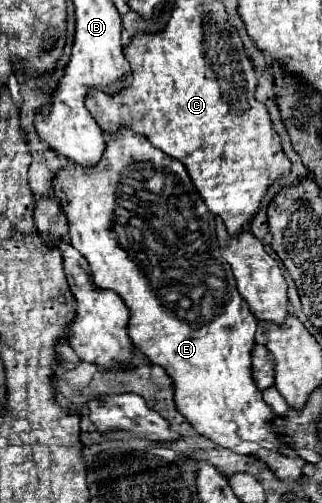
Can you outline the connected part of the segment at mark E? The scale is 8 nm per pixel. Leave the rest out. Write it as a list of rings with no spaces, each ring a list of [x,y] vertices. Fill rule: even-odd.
[[[119,127],[117,133],[109,135],[109,141],[105,145],[105,153],[101,157],[101,161],[97,165],[91,167],[83,167],[75,161],[69,161],[67,167],[59,169],[57,175],[53,177],[53,193],[55,197],[63,203],[63,211],[67,215],[67,225],[69,225],[69,241],[71,245],[85,255],[85,259],[89,261],[91,267],[91,275],[97,287],[101,289],[111,289],[117,291],[119,297],[125,301],[131,317],[129,317],[129,337],[133,341],[133,345],[155,365],[161,365],[167,375],[173,379],[173,387],[175,387],[175,405],[179,409],[179,413],[195,427],[197,433],[205,435],[207,439],[211,439],[215,445],[227,447],[233,453],[253,453],[257,455],[261,461],[265,461],[269,465],[269,469],[273,473],[277,473],[279,479],[283,481],[297,481],[301,475],[301,469],[305,465],[303,459],[287,459],[281,457],[277,453],[281,441],[277,439],[279,433],[271,431],[269,421],[273,417],[277,417],[273,413],[273,409],[263,401],[261,391],[255,387],[255,381],[251,377],[251,347],[255,345],[255,329],[257,329],[257,319],[251,313],[249,307],[243,307],[245,301],[239,295],[237,287],[235,287],[235,279],[231,273],[231,267],[225,263],[225,259],[221,257],[219,251],[219,243],[215,239],[215,221],[211,219],[211,213],[205,205],[205,201],[201,199],[201,195],[197,193],[191,177],[187,175],[187,169],[181,161],[167,157],[163,151],[159,151],[157,147],[151,147],[149,139],[137,131],[133,131],[131,127]]]

